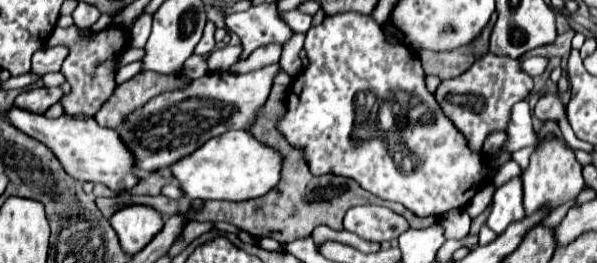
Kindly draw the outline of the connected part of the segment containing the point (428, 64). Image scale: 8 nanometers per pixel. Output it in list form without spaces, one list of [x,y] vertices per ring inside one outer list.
[[[492,23],[482,31],[482,35],[476,41],[470,41],[466,47],[458,47],[446,53],[432,53],[432,51],[418,51],[418,57],[424,65],[424,71],[428,75],[438,75],[440,79],[452,79],[470,69],[470,65],[480,59],[488,51],[488,35],[490,35]]]

